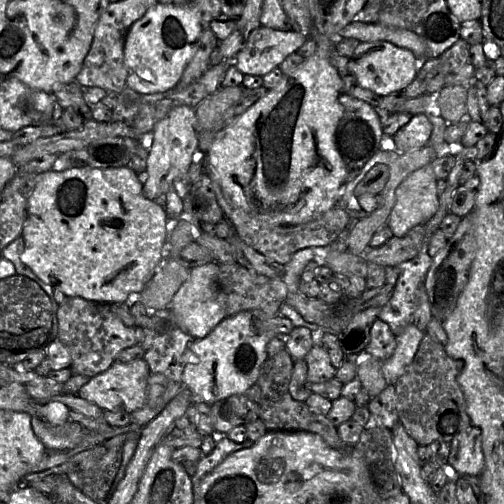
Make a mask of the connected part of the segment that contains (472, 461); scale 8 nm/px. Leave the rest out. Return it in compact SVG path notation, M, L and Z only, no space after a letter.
M471 425L452 441L448 465L460 476L480 476L485 467L480 428Z

